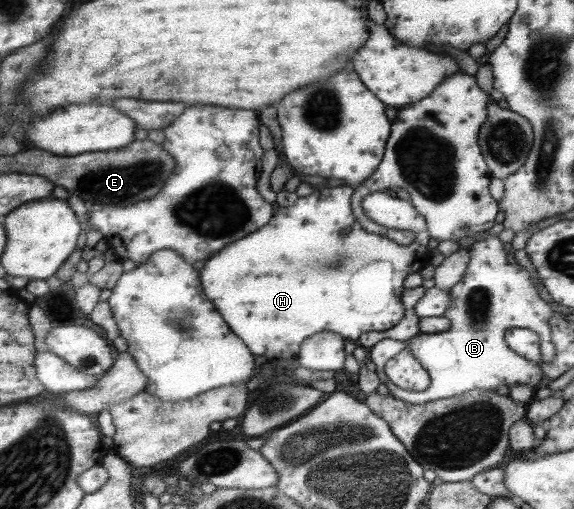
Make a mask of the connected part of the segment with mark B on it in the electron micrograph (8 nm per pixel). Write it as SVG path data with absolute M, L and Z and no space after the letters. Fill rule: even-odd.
M485 230L467 242L467 245L470 260L465 272L457 284L448 290L449 304L444 318L449 321L449 328L435 334L419 333L405 342L385 338L371 348L367 361L375 364L375 375L379 377L379 383L387 387L388 396L407 404L425 404L476 389L495 391L499 386L510 389L516 385L536 389L544 383L540 366L527 362L521 355L509 350L504 334L513 328L531 330L539 338L541 363L551 363L556 357L548 325L553 310L547 302L539 298L535 286L529 282L523 268L507 268L505 252L501 250L502 244L497 240L497 235L491 235ZM405 349L428 371L429 387L425 391L397 389L397 386L385 377L384 364Z

